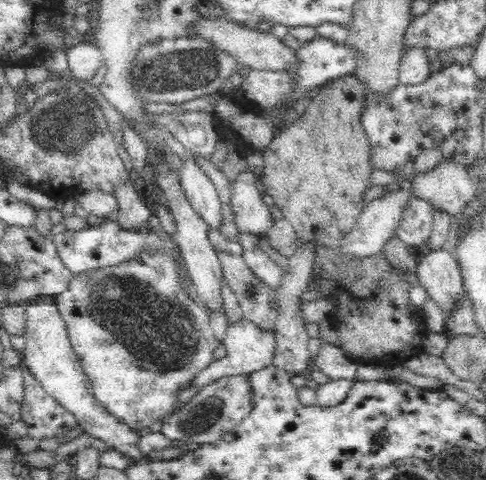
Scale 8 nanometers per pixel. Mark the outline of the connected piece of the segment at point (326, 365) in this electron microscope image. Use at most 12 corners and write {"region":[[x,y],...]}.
{"region":[[320,339],[312,360],[331,379],[353,380],[357,363]]}

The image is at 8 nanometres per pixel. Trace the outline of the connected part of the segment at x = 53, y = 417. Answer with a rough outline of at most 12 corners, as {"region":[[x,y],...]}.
{"region":[[34,376],[23,379],[21,420],[30,438],[77,424]]}

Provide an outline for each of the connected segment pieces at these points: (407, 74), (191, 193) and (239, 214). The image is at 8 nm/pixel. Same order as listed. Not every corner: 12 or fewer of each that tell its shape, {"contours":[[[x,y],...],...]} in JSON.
{"contours":[[[405,46],[399,83],[415,85],[430,74],[425,49]],[[196,160],[180,164],[190,204],[210,225],[221,228],[221,201]],[[259,173],[230,181],[240,233],[265,236],[276,222],[264,204]]]}

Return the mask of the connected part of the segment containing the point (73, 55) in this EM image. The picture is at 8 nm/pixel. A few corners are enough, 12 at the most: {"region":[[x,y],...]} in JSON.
{"region":[[70,42],[70,71],[90,80],[102,66],[95,43]]}

